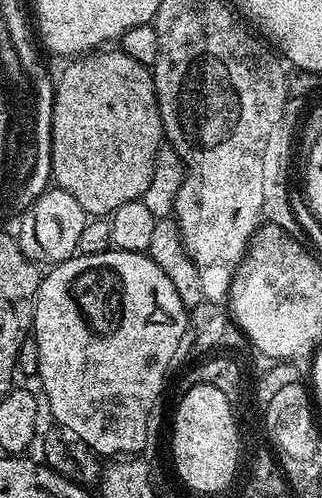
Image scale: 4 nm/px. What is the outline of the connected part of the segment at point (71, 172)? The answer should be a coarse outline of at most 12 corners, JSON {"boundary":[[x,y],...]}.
{"boundary":[[121,49],[55,80],[52,179],[92,217],[143,200],[151,70]]}

